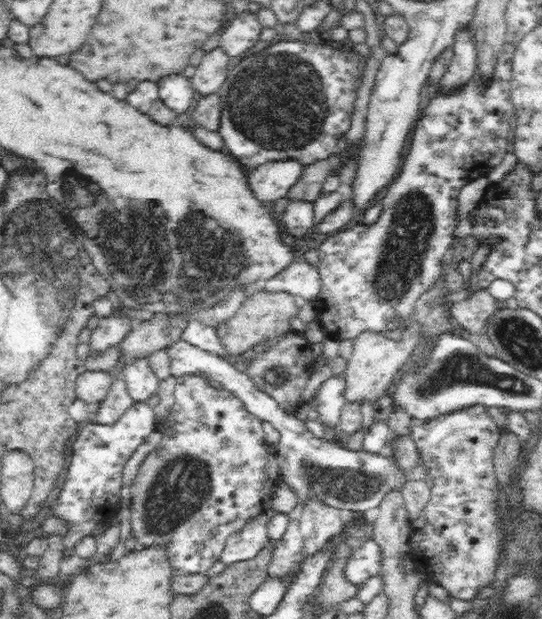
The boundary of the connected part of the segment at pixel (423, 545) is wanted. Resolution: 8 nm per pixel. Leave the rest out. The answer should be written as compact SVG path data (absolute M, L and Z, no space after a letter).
M480 403L449 413L439 413L427 420L415 424L410 435L423 459L426 469L424 480L430 488L430 497L422 510L421 518L410 521L408 555L413 559L418 573L445 587L450 596L467 601L473 599L481 589L491 585L501 559L501 535L505 535L505 531L499 523L503 521L505 513L497 509L500 493L494 472L494 451L503 430L491 419L487 406Z

